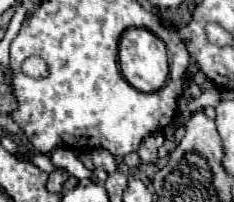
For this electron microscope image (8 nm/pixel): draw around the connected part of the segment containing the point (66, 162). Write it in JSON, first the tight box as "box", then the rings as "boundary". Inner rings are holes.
{"box":[51,147,97,183],"boundary":[[[63,147],[55,149],[55,151],[51,153],[51,161],[53,161],[53,165],[67,169],[67,171],[69,171],[71,175],[75,175],[77,179],[91,179],[93,183],[97,181],[95,175],[93,175],[93,171],[85,169],[85,165],[75,157],[75,153],[73,153],[71,149],[63,149]]]}

